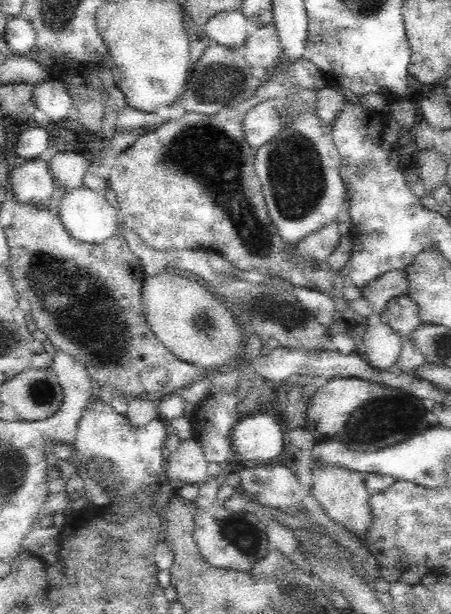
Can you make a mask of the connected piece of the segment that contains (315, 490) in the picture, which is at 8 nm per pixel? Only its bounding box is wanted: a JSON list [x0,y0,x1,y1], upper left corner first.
[311,464,372,537]

